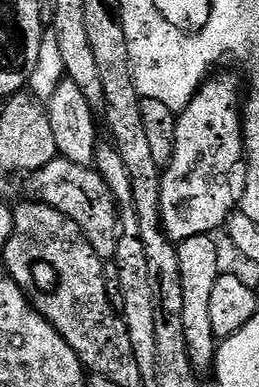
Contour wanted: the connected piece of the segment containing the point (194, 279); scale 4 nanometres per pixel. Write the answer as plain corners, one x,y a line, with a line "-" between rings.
193,235
193,239
185,239
177,245
181,263
181,324
185,331
185,347
189,349
189,359
197,371
210,370
215,363
217,338
213,335
213,326
209,316
209,300
221,272
219,245
214,241
215,239
211,235

